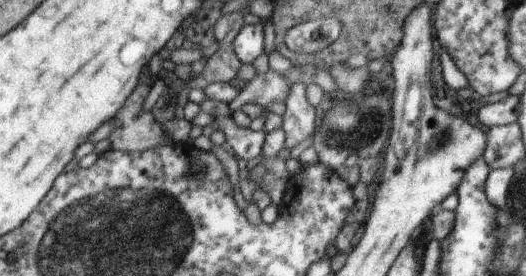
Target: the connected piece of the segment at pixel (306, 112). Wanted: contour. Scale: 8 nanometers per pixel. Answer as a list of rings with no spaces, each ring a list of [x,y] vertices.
[[[293,83],[289,87],[286,106],[282,128],[286,135],[285,145],[293,147],[315,135],[320,114],[319,109],[307,101],[304,83]]]

